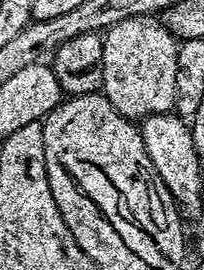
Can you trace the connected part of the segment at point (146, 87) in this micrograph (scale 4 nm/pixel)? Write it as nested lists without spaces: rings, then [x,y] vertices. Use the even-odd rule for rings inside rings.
[[[144,17],[124,18],[104,31],[103,91],[107,101],[130,120],[140,120],[152,114],[167,114],[176,104],[176,58],[178,39],[164,24],[157,26]]]

